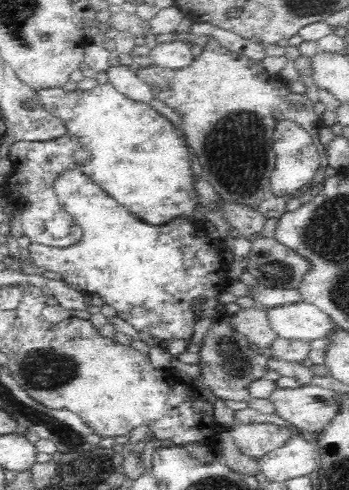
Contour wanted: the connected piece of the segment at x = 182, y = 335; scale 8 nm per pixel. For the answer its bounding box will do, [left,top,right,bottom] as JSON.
[28,169,231,344]

